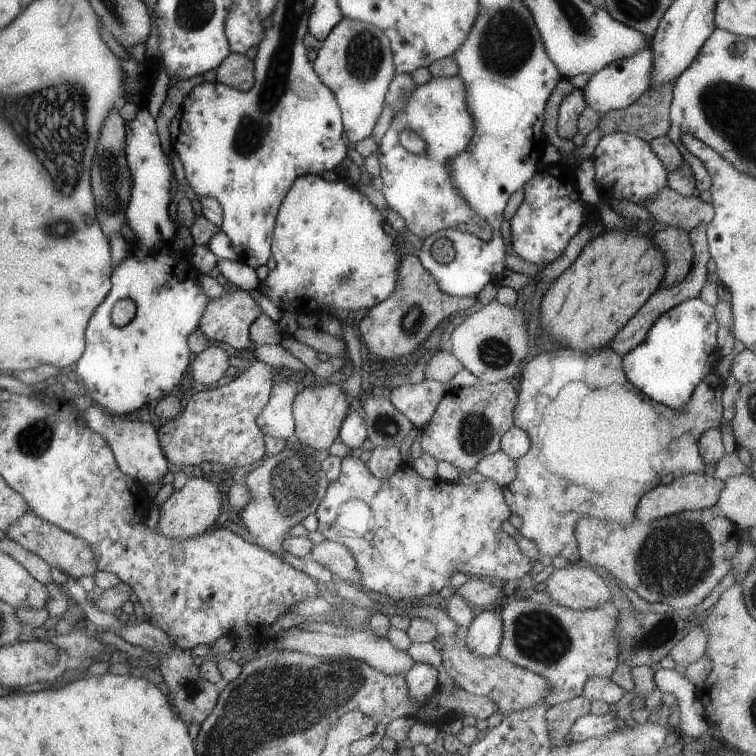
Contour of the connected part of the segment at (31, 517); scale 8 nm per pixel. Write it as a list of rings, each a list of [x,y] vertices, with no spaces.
[[[32,511],[21,516],[16,523],[7,528],[5,533],[21,547],[43,558],[52,568],[60,569],[75,579],[81,579],[86,575],[94,576],[99,570],[97,554],[83,538],[63,531],[59,526],[45,521]]]

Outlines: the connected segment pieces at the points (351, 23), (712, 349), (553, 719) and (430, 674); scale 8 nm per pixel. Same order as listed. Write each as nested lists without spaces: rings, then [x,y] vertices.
[[[344,17],[321,41],[313,67],[319,79],[330,88],[338,101],[343,129],[349,140],[356,144],[370,137],[383,111],[390,83],[397,73],[391,40],[386,33],[373,24]]]
[[[700,297],[675,305],[653,322],[640,344],[623,355],[626,378],[655,402],[673,409],[683,407],[690,400],[694,389],[708,373],[714,371],[714,367],[722,358],[716,341],[716,331],[719,327],[714,317],[714,307],[702,301]]]
[[[580,695],[569,701],[552,705],[545,714],[547,722],[545,731],[550,737],[558,738],[558,740],[568,736],[576,720],[590,713],[590,703],[591,700]]]
[[[415,663],[405,674],[409,698],[420,705],[437,688],[437,678],[437,668],[426,663]]]

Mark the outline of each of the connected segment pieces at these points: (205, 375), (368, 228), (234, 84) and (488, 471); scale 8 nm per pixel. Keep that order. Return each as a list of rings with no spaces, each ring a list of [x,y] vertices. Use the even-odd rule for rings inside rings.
[[[218,346],[206,347],[192,358],[189,383],[199,388],[216,384],[230,366],[228,357],[228,353]]]
[[[314,173],[299,176],[292,183],[276,215],[271,255],[277,264],[262,281],[269,288],[267,297],[273,303],[281,300],[300,308],[333,307],[342,314],[375,307],[396,288],[401,263],[395,252],[394,240],[384,233],[384,225],[382,209],[372,204],[358,186],[340,178],[326,181]],[[302,268],[308,268],[310,274],[304,274]]]
[[[231,52],[216,72],[218,82],[239,91],[250,90],[255,83],[255,61],[245,54]]]
[[[500,450],[482,458],[475,466],[474,472],[480,472],[484,478],[493,480],[504,488],[516,478],[517,464],[513,458]]]

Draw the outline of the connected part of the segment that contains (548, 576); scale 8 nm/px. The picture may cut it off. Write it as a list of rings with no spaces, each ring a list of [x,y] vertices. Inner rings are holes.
[[[569,564],[564,569],[550,568],[542,576],[554,603],[575,611],[595,609],[612,602],[612,588],[592,566]]]

